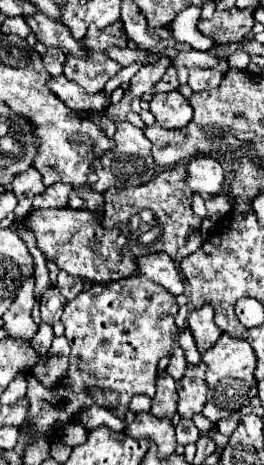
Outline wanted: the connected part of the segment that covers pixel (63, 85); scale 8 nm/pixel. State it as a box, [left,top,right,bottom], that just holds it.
[48,75,106,113]

